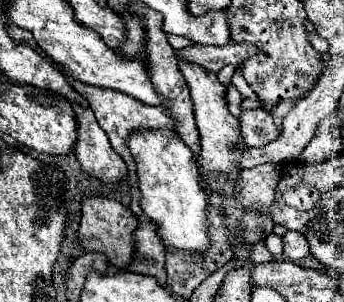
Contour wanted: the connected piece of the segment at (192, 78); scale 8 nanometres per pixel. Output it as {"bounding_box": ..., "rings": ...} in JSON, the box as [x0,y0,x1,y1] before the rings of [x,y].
{"bounding_box":[178,61,244,193],"rings":[[[180,61],[178,65],[180,65],[182,75],[186,77],[186,83],[188,83],[190,95],[192,95],[192,103],[194,103],[194,115],[196,115],[196,123],[198,123],[198,131],[200,131],[200,143],[202,143],[198,163],[202,167],[204,177],[208,179],[208,191],[210,193],[214,193],[214,191],[234,193],[234,183],[240,175],[236,161],[244,153],[244,147],[240,143],[238,119],[232,117],[228,107],[226,107],[226,99],[224,99],[226,89],[218,83],[214,73],[204,73],[204,69],[196,69],[196,65],[188,65],[184,61]]]}

